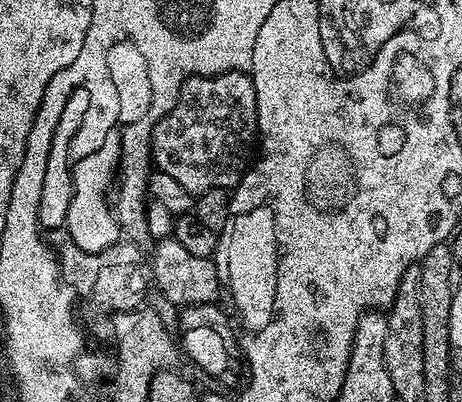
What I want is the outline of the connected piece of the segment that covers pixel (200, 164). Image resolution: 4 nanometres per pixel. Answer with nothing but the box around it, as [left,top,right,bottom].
[151,72,259,194]

